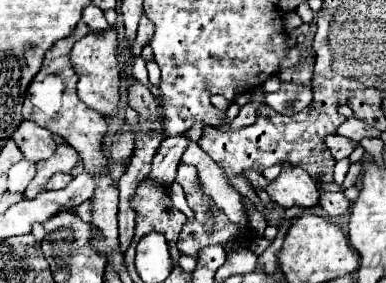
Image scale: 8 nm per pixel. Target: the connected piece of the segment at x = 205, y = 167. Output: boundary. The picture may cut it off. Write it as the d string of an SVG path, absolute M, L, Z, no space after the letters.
M191 142L191 146L187 146L183 158L187 164L197 166L203 192L215 200L217 208L223 210L231 222L237 222L239 226L247 228L247 216L243 212L241 196L235 188L229 186L227 178L223 176L223 170L199 148L197 142Z

